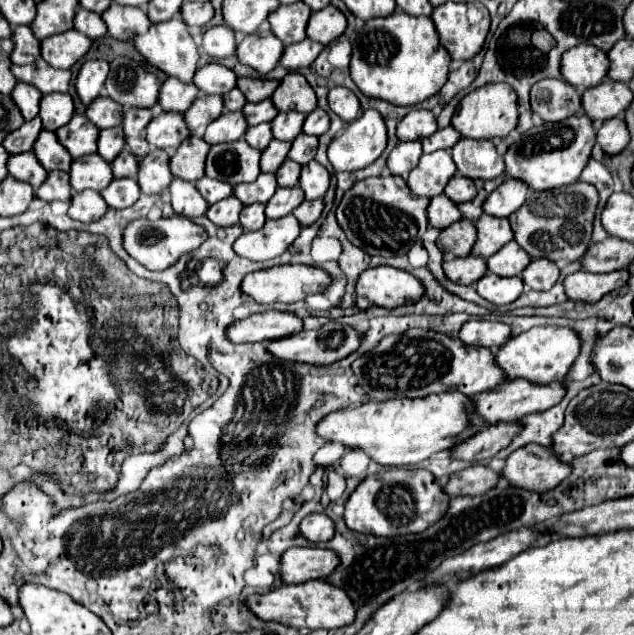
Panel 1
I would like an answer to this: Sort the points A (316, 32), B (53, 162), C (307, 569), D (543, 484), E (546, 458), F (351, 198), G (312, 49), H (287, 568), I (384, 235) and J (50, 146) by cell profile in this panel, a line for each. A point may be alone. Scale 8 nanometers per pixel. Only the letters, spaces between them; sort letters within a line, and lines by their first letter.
A
B J
C H
D E
F I
G

